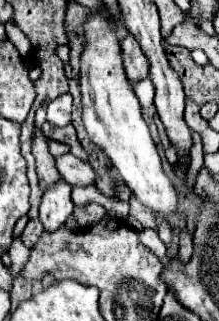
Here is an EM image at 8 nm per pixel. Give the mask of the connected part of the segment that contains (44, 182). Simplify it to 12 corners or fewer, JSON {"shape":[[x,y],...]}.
{"shape":[[41,130],[33,134],[39,186],[59,182],[55,158],[49,154],[47,138]]}

